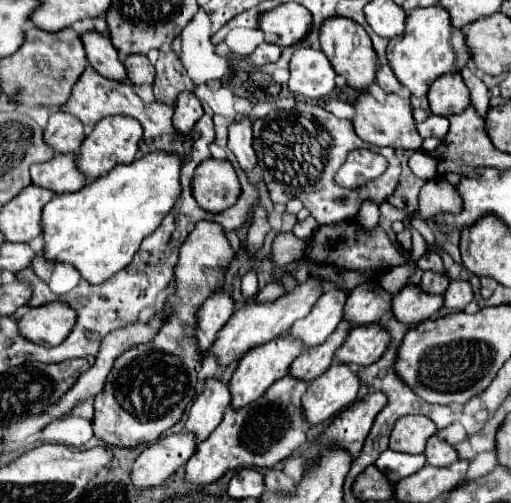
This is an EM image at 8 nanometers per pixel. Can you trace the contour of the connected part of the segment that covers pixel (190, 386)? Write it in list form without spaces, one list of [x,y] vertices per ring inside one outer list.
[[[199,221],[181,245],[179,265],[175,269],[177,293],[167,299],[175,315],[157,331],[153,341],[125,351],[113,365],[105,389],[95,397],[93,433],[113,447],[137,447],[155,443],[181,417],[195,397],[197,373],[201,369],[199,347],[193,339],[195,311],[211,295],[211,289],[223,285],[225,267],[235,257],[225,231],[219,223]]]

